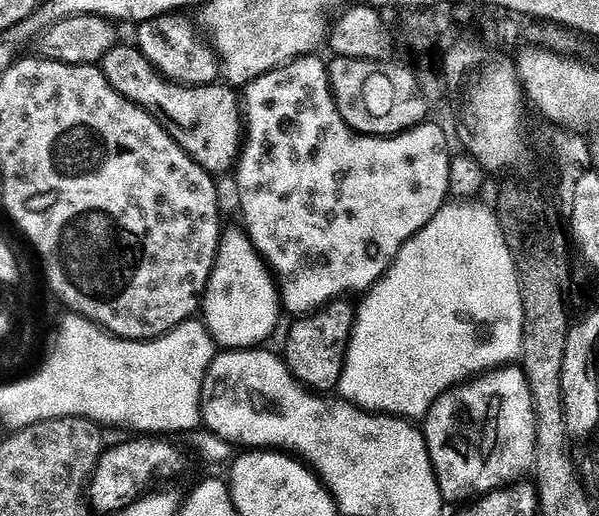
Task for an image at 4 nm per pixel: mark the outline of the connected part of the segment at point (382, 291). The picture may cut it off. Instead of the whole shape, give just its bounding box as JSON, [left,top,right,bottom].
[337,200,524,420]

